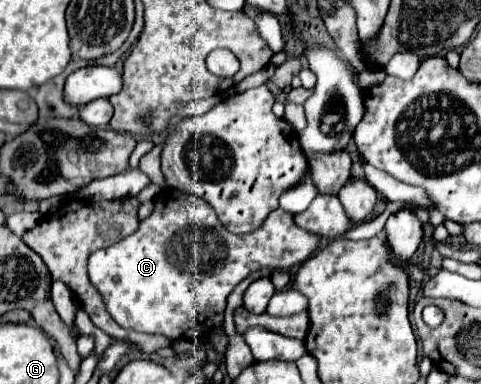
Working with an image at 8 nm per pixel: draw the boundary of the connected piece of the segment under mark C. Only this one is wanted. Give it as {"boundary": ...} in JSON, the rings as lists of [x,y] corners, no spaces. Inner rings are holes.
{"boundary":[[[165,189],[153,199],[153,203],[153,213],[139,223],[139,229],[133,235],[117,241],[117,245],[95,251],[88,260],[89,279],[101,293],[105,309],[121,327],[131,331],[159,333],[173,341],[181,337],[195,340],[200,337],[199,331],[196,330],[194,336],[187,335],[193,334],[195,327],[191,327],[191,323],[196,323],[204,326],[202,333],[215,347],[215,351],[225,353],[229,339],[219,331],[223,330],[227,295],[235,289],[235,285],[241,283],[249,273],[263,267],[291,269],[319,249],[321,237],[299,229],[293,223],[293,215],[283,209],[275,209],[273,213],[269,213],[261,229],[255,229],[251,235],[233,235],[221,225],[213,207],[207,201],[201,201],[201,197],[193,197],[191,193],[185,193],[181,189]]]}

